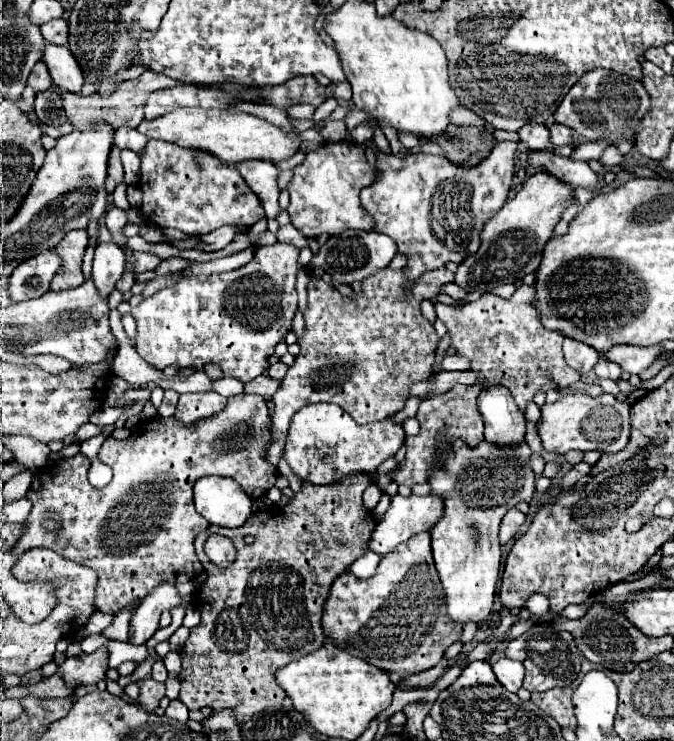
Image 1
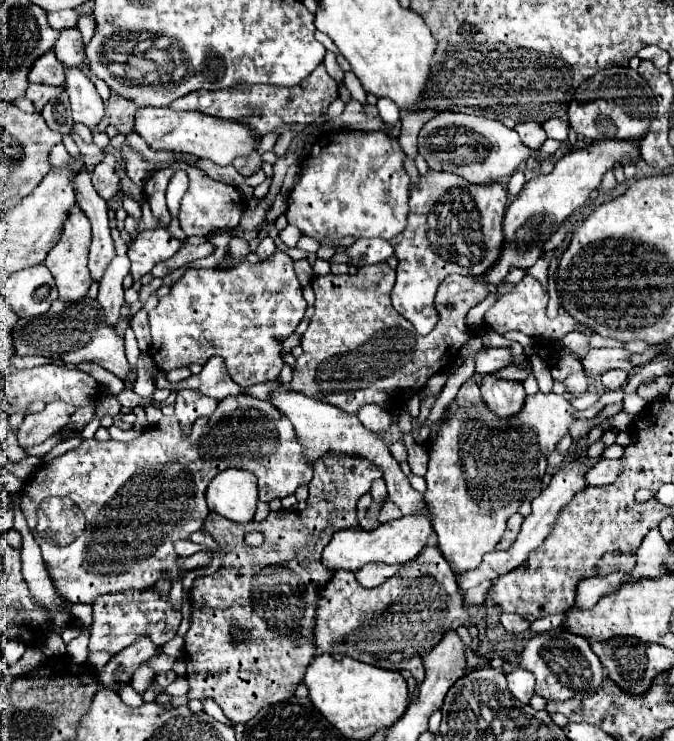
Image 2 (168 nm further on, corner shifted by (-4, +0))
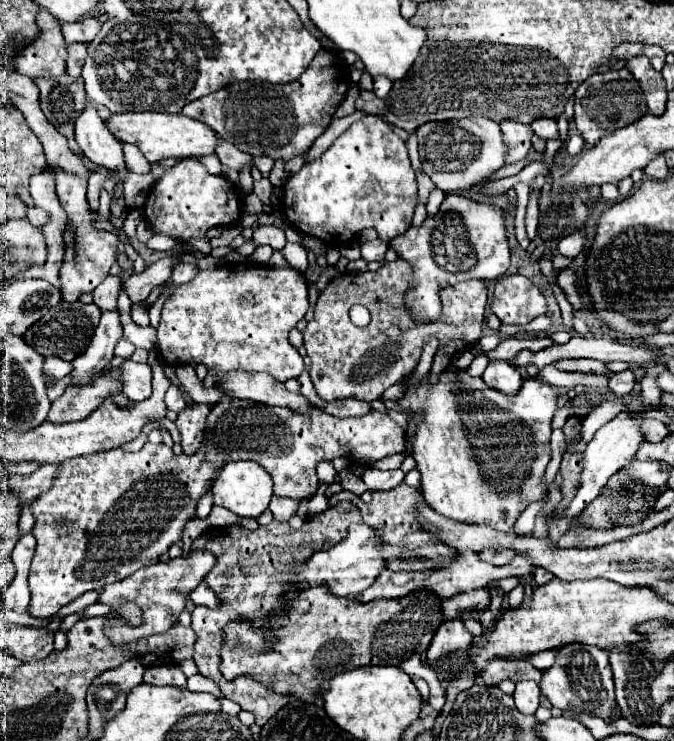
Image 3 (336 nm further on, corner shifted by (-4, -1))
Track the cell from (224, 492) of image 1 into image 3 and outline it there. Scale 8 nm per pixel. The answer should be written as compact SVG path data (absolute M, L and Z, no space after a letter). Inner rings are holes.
M239 460L239 462L229 462L223 466L221 474L213 482L211 492L213 492L217 506L223 506L237 516L257 518L269 508L269 502L273 498L273 480L269 478L269 472L263 466L259 466L257 462Z

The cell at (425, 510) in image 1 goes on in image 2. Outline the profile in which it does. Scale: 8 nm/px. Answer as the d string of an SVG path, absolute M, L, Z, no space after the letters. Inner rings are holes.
M423 505L417 513L403 515L401 519L381 523L373 531L355 531L355 529L345 529L337 531L333 535L333 541L325 547L323 553L323 565L329 569L347 569L347 571L357 571L369 561L383 561L383 563L405 563L415 559L421 549L427 545L429 535L433 533L433 523L431 523L431 511L427 505Z

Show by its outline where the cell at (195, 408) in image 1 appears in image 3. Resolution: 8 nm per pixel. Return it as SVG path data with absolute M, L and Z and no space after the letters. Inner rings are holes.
M195 404L191 408L185 408L177 416L177 428L181 432L181 448L185 454L195 454L203 442L205 432L205 420L209 416L209 406Z

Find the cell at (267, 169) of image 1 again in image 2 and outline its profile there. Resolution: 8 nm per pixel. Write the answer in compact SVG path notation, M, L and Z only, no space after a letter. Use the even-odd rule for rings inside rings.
M251 153L251 155L247 155L247 157L237 157L237 159L233 161L233 167L235 167L243 177L251 177L253 173L259 171L259 167L261 167L261 157L259 157L259 153Z

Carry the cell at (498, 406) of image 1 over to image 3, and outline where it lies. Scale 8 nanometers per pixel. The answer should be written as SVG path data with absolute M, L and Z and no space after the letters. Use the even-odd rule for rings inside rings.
M491 360L487 370L483 372L483 380L487 386L493 386L495 390L503 394L517 394L523 378L513 364L505 360Z

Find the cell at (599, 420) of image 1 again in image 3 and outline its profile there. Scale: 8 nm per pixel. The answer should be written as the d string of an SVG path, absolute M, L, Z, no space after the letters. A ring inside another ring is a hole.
M447 368L439 374L437 382L429 382L429 376L425 376L415 386L407 386L399 404L403 410L409 410L409 420L417 418L411 456L421 474L425 502L437 514L457 522L485 524L495 530L513 530L521 512L531 502L545 498L547 484L543 482L543 474L551 460L551 418L557 410L557 396L545 382L525 376L521 392L509 396L485 386L481 376L469 376L467 372L457 374Z

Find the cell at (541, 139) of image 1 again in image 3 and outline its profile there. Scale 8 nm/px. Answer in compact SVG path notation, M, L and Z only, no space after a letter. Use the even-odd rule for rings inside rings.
M505 120L505 122L501 122L501 132L503 132L503 142L507 144L505 166L525 160L527 152L531 148L531 136L533 136L531 126L525 126L525 124L519 124L513 120Z

